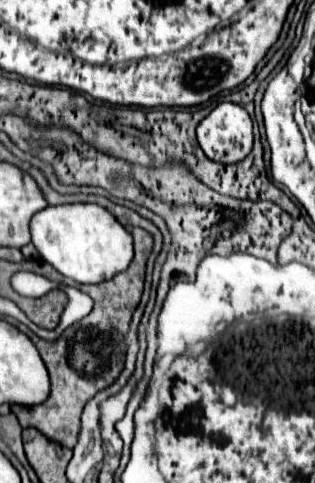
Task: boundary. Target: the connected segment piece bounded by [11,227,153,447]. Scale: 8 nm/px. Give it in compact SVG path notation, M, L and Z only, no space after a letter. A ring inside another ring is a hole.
M127 227L127 231L133 235L133 247L135 247L131 265L109 281L103 281L99 285L79 285L77 287L83 293L87 293L95 303L93 311L85 317L85 323L75 323L75 325L67 327L63 331L63 335L55 341L39 339L31 331L27 331L49 371L51 393L49 393L47 401L43 401L39 405L31 405L31 407L11 405L11 411L17 415L21 427L35 427L43 435L47 435L51 441L57 441L63 447L73 447L77 443L79 415L81 415L87 399L91 399L97 391L111 385L123 369L127 347L125 347L125 341L121 339L119 331L129 329L131 315L133 315L135 307L139 305L139 299L143 293L143 281L145 281L145 261L151 253L151 245L153 245L153 239L145 229Z

